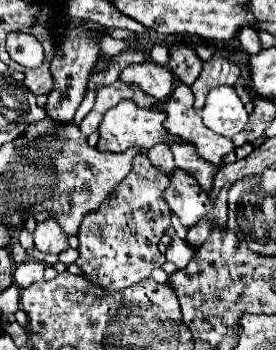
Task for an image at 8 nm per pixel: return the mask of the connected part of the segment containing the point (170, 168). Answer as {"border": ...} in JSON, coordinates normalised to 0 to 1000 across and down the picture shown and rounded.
{"border":[[[598,409],[562,414],[562,420],[533,437],[533,449],[547,454],[554,477],[583,483],[583,489],[605,494],[605,500],[620,500],[620,494],[641,483],[641,471],[634,471],[634,460],[627,460],[627,437],[620,437],[612,414],[598,414]]]}

